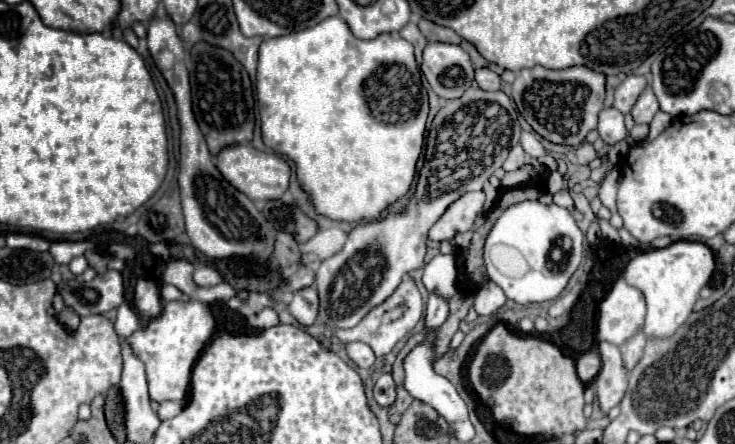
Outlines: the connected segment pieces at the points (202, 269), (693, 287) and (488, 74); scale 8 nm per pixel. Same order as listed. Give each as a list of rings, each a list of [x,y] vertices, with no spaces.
[[[198,266],[194,270],[194,284],[196,286],[216,286],[218,282],[222,282],[222,276],[208,266]]]
[[[674,242],[666,248],[656,248],[650,252],[640,252],[632,258],[624,270],[626,284],[638,288],[648,306],[644,334],[648,338],[670,338],[690,316],[700,290],[708,284],[714,272],[714,256],[712,250],[702,242]]]
[[[488,68],[476,70],[476,82],[482,90],[500,90],[500,76]]]

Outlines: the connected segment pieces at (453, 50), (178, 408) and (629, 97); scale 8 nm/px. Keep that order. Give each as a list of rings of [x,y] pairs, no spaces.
[[[430,42],[424,48],[422,72],[432,90],[444,100],[462,98],[474,82],[474,68],[468,54],[460,46],[444,42]]]
[[[164,402],[158,408],[158,416],[160,416],[160,420],[168,420],[168,418],[178,416],[182,410],[184,410],[184,404],[180,404],[180,402]]]
[[[630,74],[618,88],[614,94],[614,108],[618,108],[622,114],[628,114],[632,110],[632,106],[636,104],[638,96],[646,90],[648,80],[646,76],[636,76]]]

